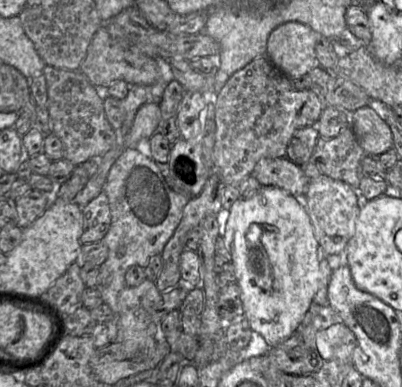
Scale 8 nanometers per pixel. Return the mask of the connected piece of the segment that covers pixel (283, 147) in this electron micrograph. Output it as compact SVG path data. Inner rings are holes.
M267 57L254 59L230 76L216 95L214 173L227 186L239 186L245 178L252 175L255 166L262 158L286 157L287 147L293 134L301 128L314 126L324 106L325 102L311 89L296 90L292 80L281 73Z

